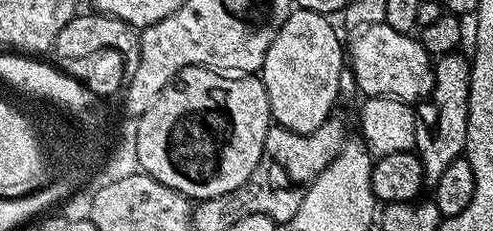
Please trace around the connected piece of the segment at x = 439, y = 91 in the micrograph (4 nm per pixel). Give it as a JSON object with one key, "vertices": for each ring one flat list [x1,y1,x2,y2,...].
{"vertices":[[462,53,441,56,434,63,434,84,428,101,422,101,416,107,416,141,414,151,424,169,426,183,433,185,440,181,444,169,452,161,463,158,468,133,468,93,470,92,471,60]]}

